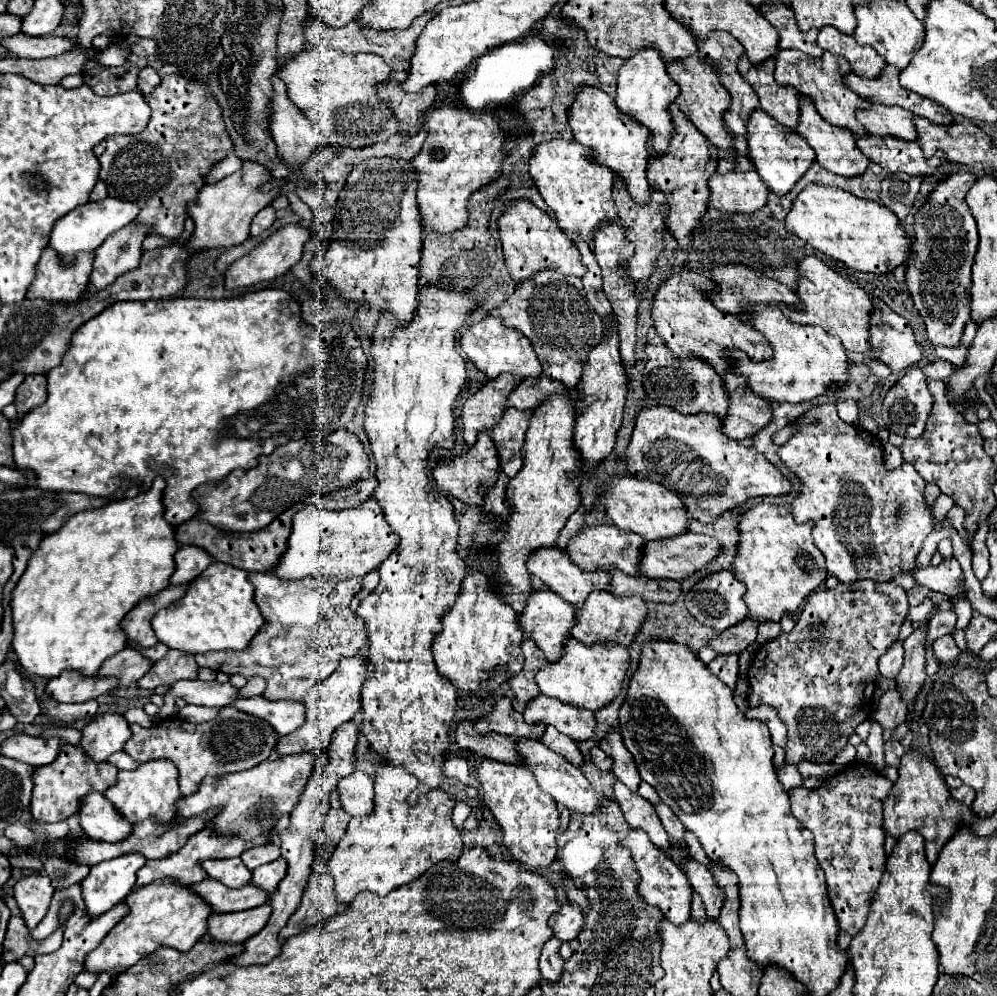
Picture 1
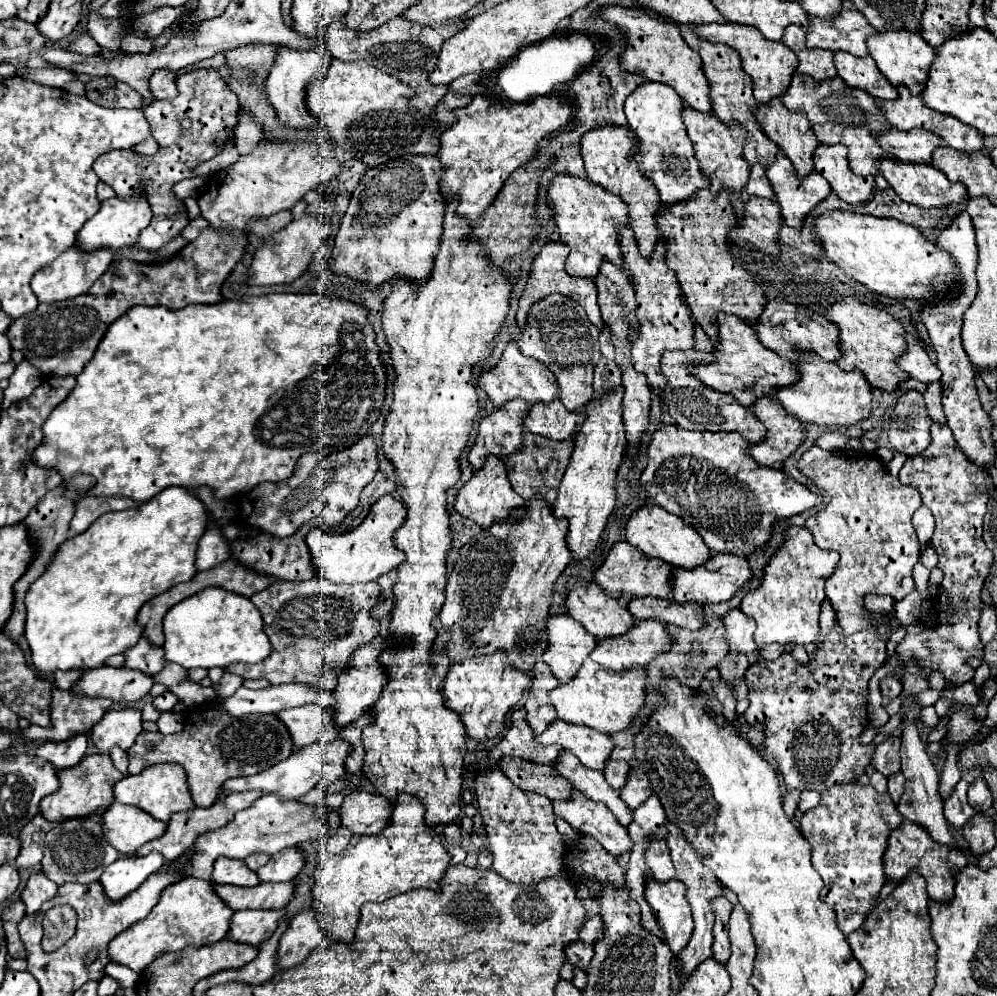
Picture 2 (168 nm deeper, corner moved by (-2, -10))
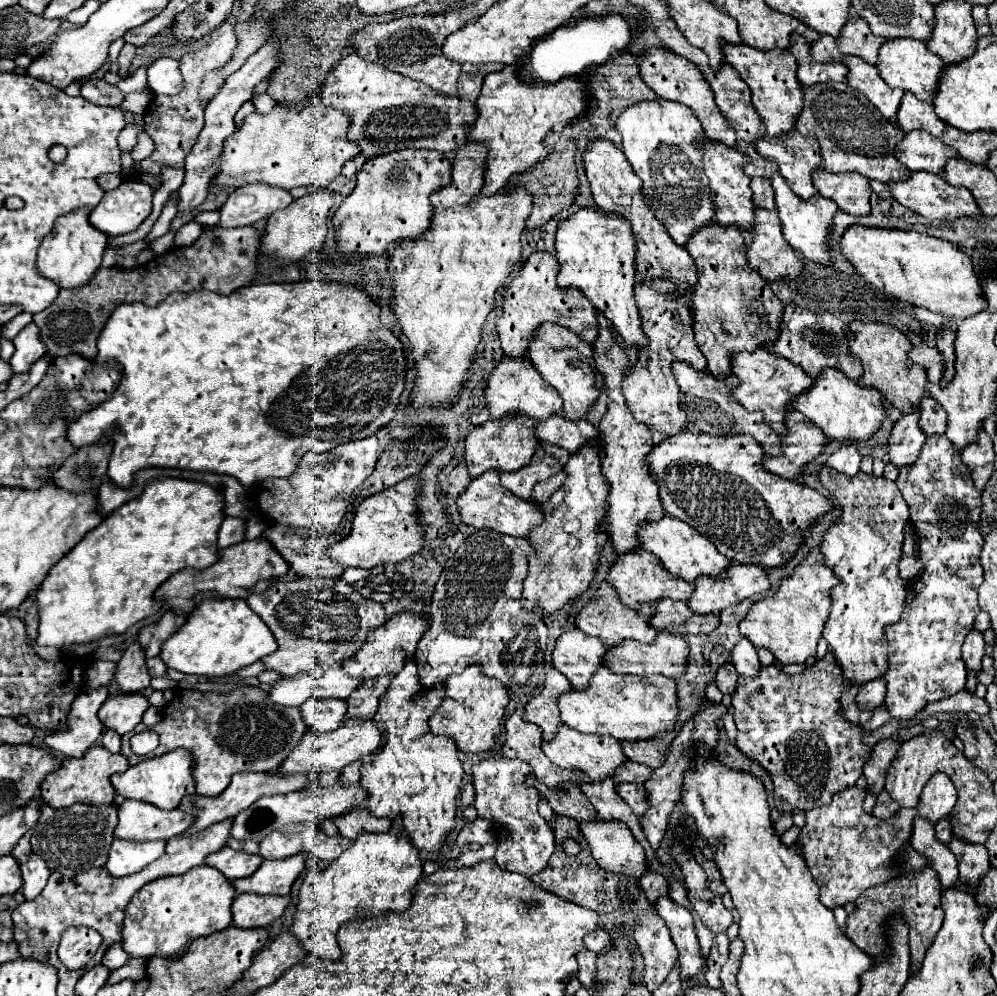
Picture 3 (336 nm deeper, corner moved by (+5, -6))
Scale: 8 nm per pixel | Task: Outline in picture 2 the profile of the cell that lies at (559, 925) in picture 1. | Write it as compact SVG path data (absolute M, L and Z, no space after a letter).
M575 942L575 944L569 944L567 950L565 950L565 956L567 960L575 966L575 968L581 968L583 972L587 972L587 966L593 958L593 946L585 944L585 942Z

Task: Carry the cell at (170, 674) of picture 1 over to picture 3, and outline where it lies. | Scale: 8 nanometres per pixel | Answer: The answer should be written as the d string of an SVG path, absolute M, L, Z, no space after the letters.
M160 656L148 658L146 664L148 664L148 672L150 672L152 678L162 678L162 676L166 676L166 670L168 670L168 668L166 668L166 664L162 662Z

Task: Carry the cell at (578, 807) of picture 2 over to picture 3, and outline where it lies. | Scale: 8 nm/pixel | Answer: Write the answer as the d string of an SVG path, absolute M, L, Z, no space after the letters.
M588 820L588 822L580 822L580 832L586 838L586 842L590 844L592 856L594 860L608 872L614 872L618 876L626 876L626 878L640 878L646 872L646 858L644 858L644 848L642 844L636 842L636 838L632 836L632 832L628 830L628 826L624 826L624 822L618 820Z

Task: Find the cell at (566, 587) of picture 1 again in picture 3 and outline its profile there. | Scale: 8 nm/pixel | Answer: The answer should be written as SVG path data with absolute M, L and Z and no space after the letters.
M592 598L582 610L580 614L576 616L576 626L584 632L584 634L590 634L590 636L598 636L608 648L616 646L620 640L624 638L630 638L630 640L640 640L644 644L650 644L654 642L656 638L656 632L648 626L648 618L652 616L652 606L650 604L640 604L638 608L628 608L628 606L622 606L620 600L604 600L604 598Z

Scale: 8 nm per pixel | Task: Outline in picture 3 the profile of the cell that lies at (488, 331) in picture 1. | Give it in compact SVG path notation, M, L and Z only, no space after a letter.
M502 356L502 360L496 364L496 368L486 378L484 396L486 396L492 420L500 420L514 412L524 412L534 420L546 420L550 414L562 412L560 394L556 394L556 388L544 382L544 378L540 378L538 370L532 366L528 358Z

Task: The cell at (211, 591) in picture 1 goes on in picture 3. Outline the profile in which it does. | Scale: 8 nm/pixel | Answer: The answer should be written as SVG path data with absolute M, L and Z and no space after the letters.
M206 592L196 594L194 602L196 606L188 614L184 626L180 626L162 646L160 658L168 668L196 676L226 676L260 660L266 654L276 652L278 644L272 632L244 600L218 598Z

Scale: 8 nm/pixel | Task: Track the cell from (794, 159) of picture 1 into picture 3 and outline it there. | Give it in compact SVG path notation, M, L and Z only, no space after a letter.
M776 172L772 174L772 188L776 192L776 210L780 214L780 220L782 220L782 232L784 232L784 238L786 242L802 252L804 258L812 260L812 262L820 262L822 266L828 266L830 264L830 256L828 256L828 226L832 224L832 216L834 216L834 210L838 208L836 202L832 198L824 198L822 194L816 194L808 200L796 196L790 186L786 184L786 180Z

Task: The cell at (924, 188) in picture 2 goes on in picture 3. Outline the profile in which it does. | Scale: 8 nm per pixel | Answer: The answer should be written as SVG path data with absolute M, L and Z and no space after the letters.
M912 172L910 178L900 182L888 182L888 188L902 206L914 210L916 214L928 218L928 220L952 220L958 216L978 216L980 208L976 206L972 194L960 186L950 186L940 174L928 174L928 172Z

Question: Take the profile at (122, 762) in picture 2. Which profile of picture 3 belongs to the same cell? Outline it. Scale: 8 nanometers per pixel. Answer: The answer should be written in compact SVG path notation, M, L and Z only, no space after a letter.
M106 730L104 736L102 736L102 744L104 744L104 748L108 748L112 754L118 754L118 752L120 752L120 736L118 736L116 732Z

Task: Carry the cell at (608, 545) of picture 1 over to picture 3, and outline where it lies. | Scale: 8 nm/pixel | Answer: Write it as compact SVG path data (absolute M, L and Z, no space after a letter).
M632 550L626 554L616 556L612 566L608 568L606 582L616 588L618 598L624 606L636 606L638 602L656 602L660 598L672 598L672 600L688 600L688 594L692 594L692 584L684 582L682 578L676 578L668 574L664 564L644 550Z

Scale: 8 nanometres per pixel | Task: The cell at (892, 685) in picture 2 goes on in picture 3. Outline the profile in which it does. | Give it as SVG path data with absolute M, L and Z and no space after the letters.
M876 678L870 680L862 686L862 690L856 696L856 702L860 706L860 710L872 710L876 706L880 706L886 698L886 682L884 678Z

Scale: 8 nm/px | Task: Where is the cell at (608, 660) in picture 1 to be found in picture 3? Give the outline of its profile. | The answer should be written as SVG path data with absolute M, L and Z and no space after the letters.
M598 666L586 690L570 688L560 694L558 710L562 722L578 732L608 734L618 740L646 740L674 728L678 716L676 686L670 678L660 674L642 678L634 674L614 674L608 668Z

